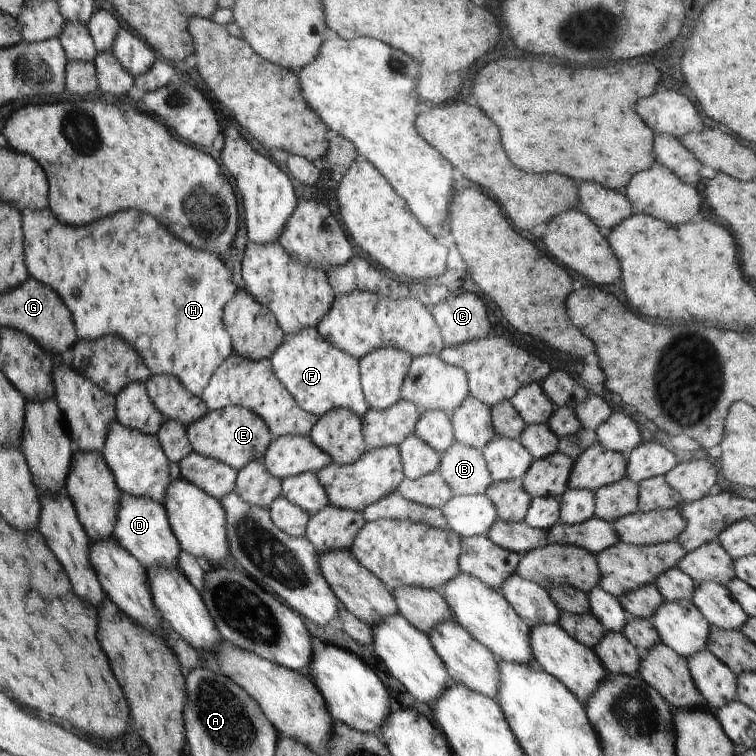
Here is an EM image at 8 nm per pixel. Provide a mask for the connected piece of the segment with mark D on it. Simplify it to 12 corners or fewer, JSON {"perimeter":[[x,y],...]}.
{"perimeter":[[122,493],[112,536],[145,568],[179,570],[162,503]]}

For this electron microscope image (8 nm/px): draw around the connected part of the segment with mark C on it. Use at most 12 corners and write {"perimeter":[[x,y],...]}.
{"perimeter":[[450,295],[430,311],[445,346],[492,333],[484,302]]}

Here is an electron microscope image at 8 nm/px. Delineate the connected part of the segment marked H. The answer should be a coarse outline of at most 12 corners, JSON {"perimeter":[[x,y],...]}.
{"perimeter":[[24,209],[29,276],[202,396],[232,352],[218,256],[138,210]]}

